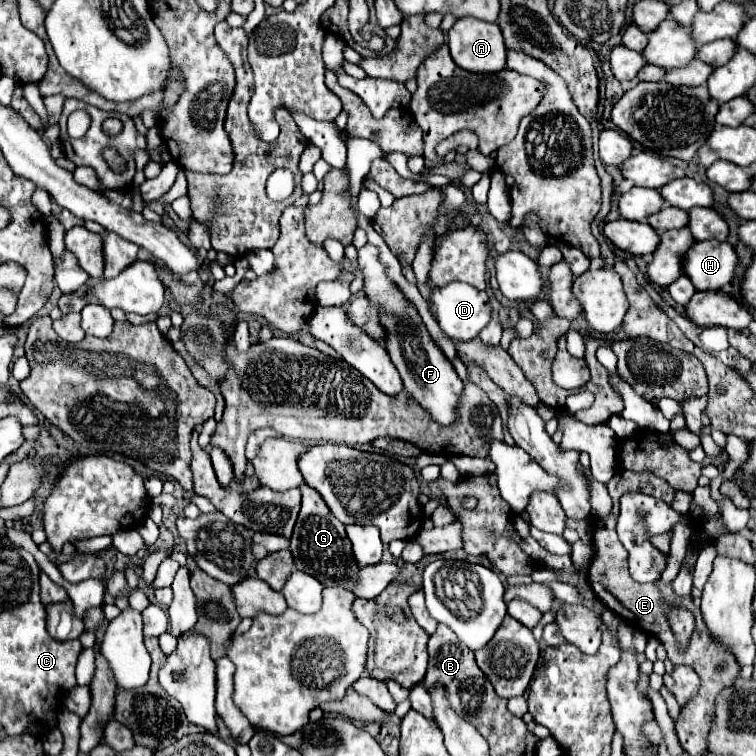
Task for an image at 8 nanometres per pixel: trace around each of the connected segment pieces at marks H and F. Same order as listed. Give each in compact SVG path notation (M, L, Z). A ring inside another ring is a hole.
M696 241L684 253L684 273L698 291L720 289L734 279L738 257L730 243L724 241Z
M366 243L362 249L358 249L358 261L360 261L360 267L364 269L364 273L368 273L364 279L364 285L372 285L372 287L364 287L364 291L366 291L368 299L372 303L380 305L380 309L382 309L382 321L384 321L384 327L388 329L386 351L404 381L404 389L418 401L418 405L432 417L432 421L436 421L438 425L444 425L444 427L454 425L460 419L458 409L460 409L460 397L464 391L464 383L460 381L452 363L434 345L416 307L404 297L404 293L398 289L398 285L384 287L388 283L388 277L384 275L384 267L378 261L378 249L374 245Z

